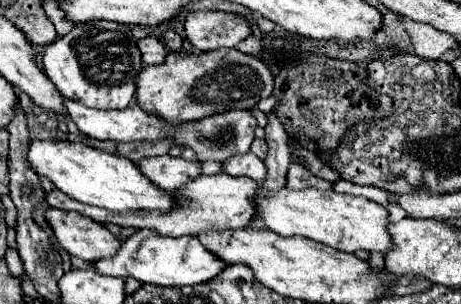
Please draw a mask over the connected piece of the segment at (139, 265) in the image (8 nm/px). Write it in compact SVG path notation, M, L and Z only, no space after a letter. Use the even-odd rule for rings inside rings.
M138 230L136 234L132 234L130 238L126 238L122 242L122 248L116 252L116 256L112 258L102 258L100 262L96 262L96 270L100 270L102 274L108 276L122 276L122 278L136 278L142 284L158 284L158 286L188 286L188 284L204 284L214 280L228 264L224 260L220 260L214 252L208 252L208 248L194 236L160 236L154 230Z

